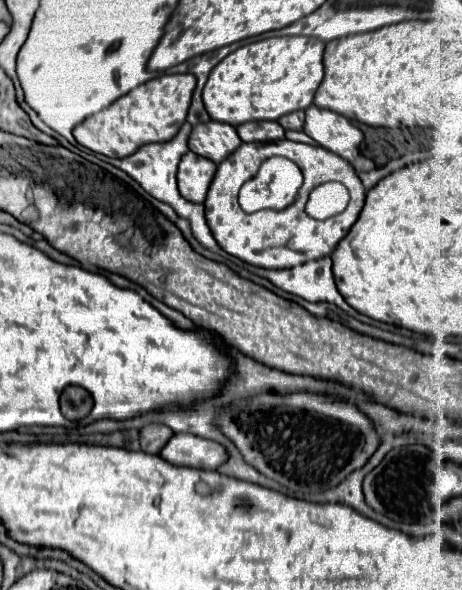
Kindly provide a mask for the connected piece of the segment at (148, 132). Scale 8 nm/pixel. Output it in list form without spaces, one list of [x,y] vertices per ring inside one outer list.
[[[162,74],[136,90],[120,96],[114,104],[104,108],[102,112],[88,116],[80,122],[72,134],[78,144],[84,148],[110,156],[110,158],[126,158],[134,154],[140,146],[150,142],[166,142],[180,130],[188,114],[188,104],[192,100],[192,88],[196,86],[196,78],[188,74]]]

